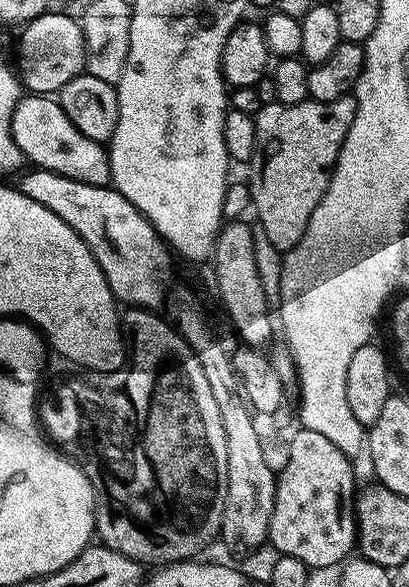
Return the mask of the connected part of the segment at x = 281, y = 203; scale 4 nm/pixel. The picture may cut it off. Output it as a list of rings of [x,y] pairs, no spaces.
[[[351,96],[328,102],[306,100],[297,104],[283,104],[273,101],[260,105],[259,113],[254,115],[257,144],[249,163],[249,185],[253,214],[259,217],[258,229],[261,234],[263,229],[263,234],[273,249],[289,251],[301,240],[301,236],[305,236],[305,228],[313,216],[313,208],[317,208],[317,204],[321,204],[321,196],[325,196],[331,172],[356,112],[357,104]]]

